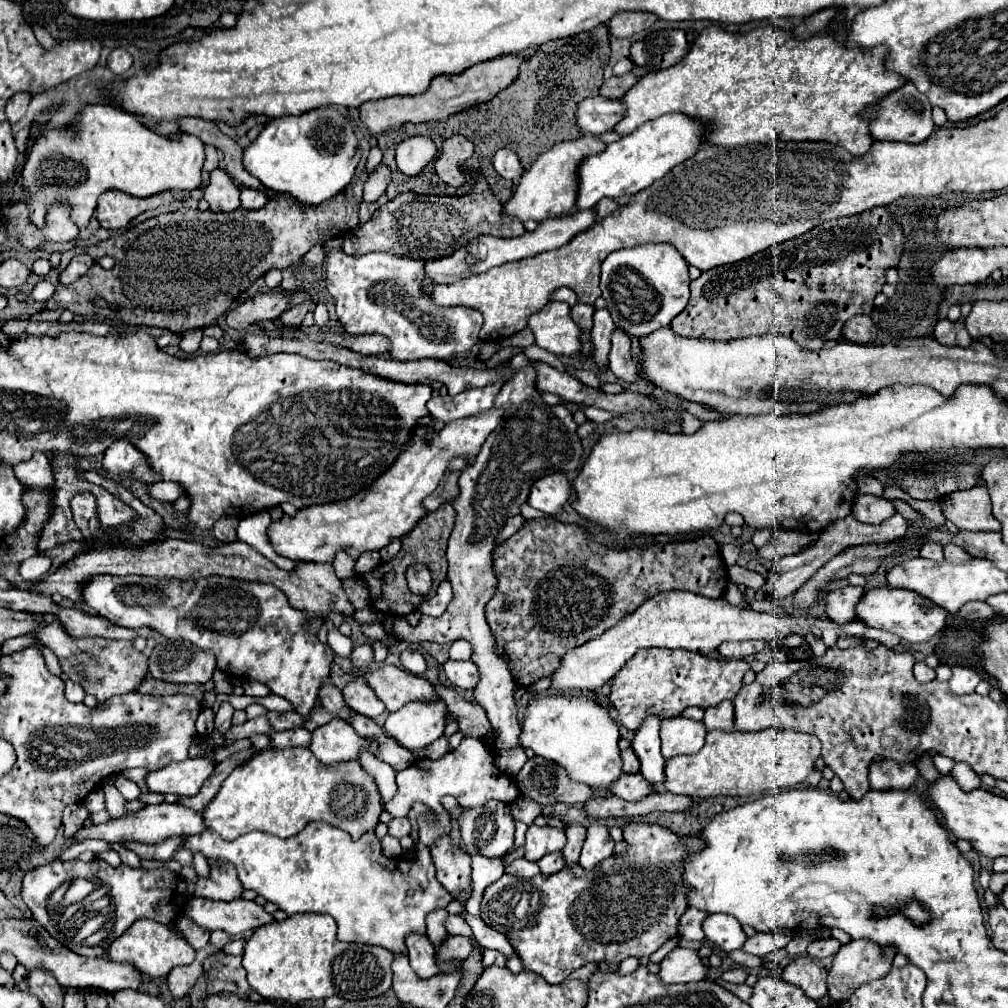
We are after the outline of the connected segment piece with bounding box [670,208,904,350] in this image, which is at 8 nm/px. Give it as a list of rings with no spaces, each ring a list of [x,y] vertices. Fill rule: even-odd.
[[[886,208],[868,210],[868,214],[852,218],[828,220],[800,238],[776,244],[752,258],[702,272],[700,278],[690,282],[690,302],[686,310],[672,320],[670,328],[680,336],[716,340],[736,340],[752,334],[780,334],[818,350],[826,340],[840,340],[842,326],[852,316],[872,312],[874,298],[886,282],[886,270],[896,266],[902,256],[902,242],[902,228]]]

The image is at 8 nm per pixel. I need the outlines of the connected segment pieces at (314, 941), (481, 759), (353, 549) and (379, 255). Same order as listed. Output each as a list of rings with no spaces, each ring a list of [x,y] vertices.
[[[298,914],[254,930],[244,948],[250,986],[266,1000],[300,1004],[312,998],[338,996],[368,1000],[392,986],[392,952],[370,944],[344,944],[336,938],[336,920],[326,914]]]
[[[464,738],[456,750],[450,750],[446,756],[438,760],[430,760],[430,758],[416,760],[410,768],[396,774],[396,784],[398,784],[398,792],[394,798],[390,798],[384,804],[384,810],[390,812],[392,816],[406,816],[412,802],[424,802],[430,809],[430,814],[423,814],[417,820],[418,840],[427,847],[430,847],[440,836],[450,833],[448,812],[440,804],[442,796],[454,796],[464,808],[482,806],[486,800],[492,800],[492,798],[504,804],[512,804],[520,796],[516,778],[512,774],[502,772],[496,766],[494,748],[490,746],[488,750],[484,738]]]
[[[490,408],[480,414],[448,422],[438,434],[432,434],[430,438],[420,438],[414,434],[390,470],[378,476],[372,486],[340,502],[306,506],[294,516],[284,514],[280,520],[270,522],[268,542],[276,554],[294,562],[334,562],[334,556],[340,548],[344,548],[352,560],[358,560],[362,552],[382,550],[394,538],[406,536],[428,514],[422,506],[422,500],[436,490],[448,464],[454,458],[464,458],[468,464],[472,464],[488,434],[500,424],[502,416],[504,410]]]
[[[332,252],[326,260],[328,278],[326,290],[334,298],[336,316],[348,334],[382,334],[390,340],[390,358],[394,360],[420,360],[436,358],[444,360],[458,352],[470,350],[478,342],[478,332],[482,328],[482,314],[464,306],[438,306],[432,302],[430,294],[424,292],[424,262],[396,256],[390,252],[370,252],[366,256],[348,256],[344,252]]]

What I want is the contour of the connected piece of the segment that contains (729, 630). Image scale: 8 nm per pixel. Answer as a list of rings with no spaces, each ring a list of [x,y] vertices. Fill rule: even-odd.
[[[668,590],[648,598],[632,614],[624,616],[616,626],[606,630],[602,636],[582,644],[580,648],[568,650],[562,658],[560,670],[554,672],[554,690],[596,690],[612,680],[622,666],[634,658],[642,648],[686,648],[698,654],[710,654],[722,642],[728,640],[776,640],[782,638],[782,624],[778,624],[772,612],[756,612],[730,604],[724,596],[706,598],[694,592]]]

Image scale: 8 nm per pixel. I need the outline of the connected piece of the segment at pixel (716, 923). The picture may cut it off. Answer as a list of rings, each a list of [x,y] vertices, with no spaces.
[[[710,914],[706,920],[704,920],[704,934],[706,938],[722,948],[724,952],[730,952],[730,950],[738,950],[742,948],[744,940],[746,940],[746,934],[740,926],[740,922],[736,922],[736,918],[732,916],[724,916],[724,914]]]

